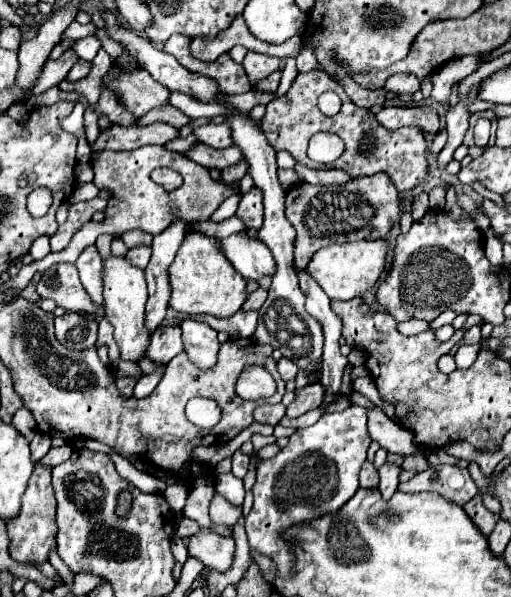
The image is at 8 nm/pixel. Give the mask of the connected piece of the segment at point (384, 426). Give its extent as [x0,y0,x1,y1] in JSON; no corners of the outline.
[366,406,420,456]

